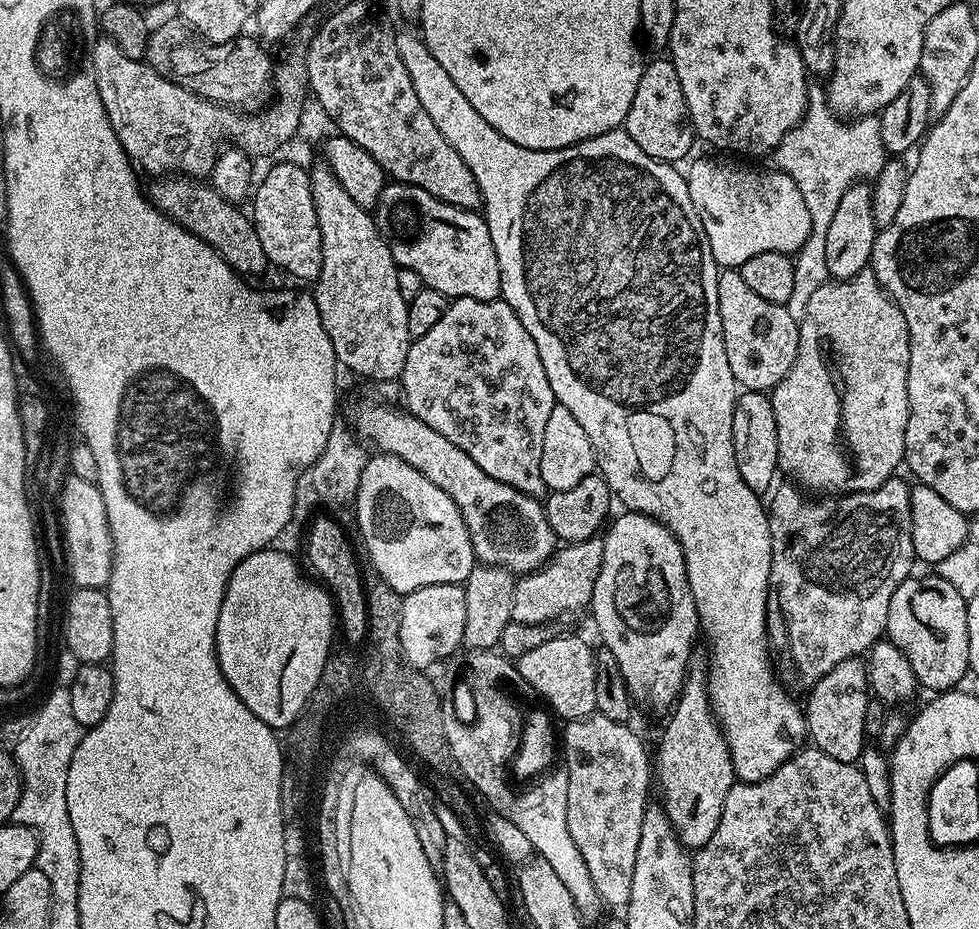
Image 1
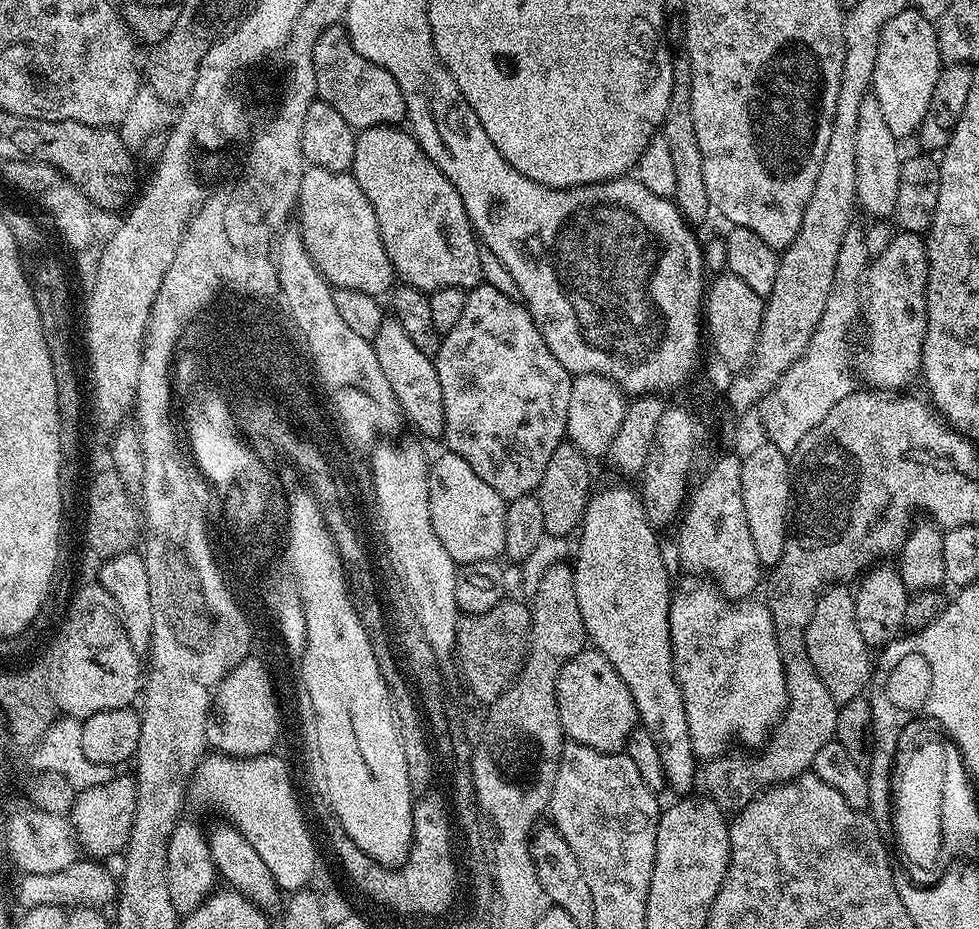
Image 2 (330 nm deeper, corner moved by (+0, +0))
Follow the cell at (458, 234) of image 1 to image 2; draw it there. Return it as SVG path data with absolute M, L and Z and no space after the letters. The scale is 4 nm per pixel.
M387 124L363 129L356 138L350 174L358 186L362 186L362 194L366 194L370 206L374 206L374 218L378 218L378 230L392 263L392 271L403 283L412 284L421 292L429 294L439 288L471 290L481 283L478 266L478 250L481 245L468 220L466 206L458 190L454 190L450 178L446 178L446 174L442 174L442 170L430 162L411 131Z

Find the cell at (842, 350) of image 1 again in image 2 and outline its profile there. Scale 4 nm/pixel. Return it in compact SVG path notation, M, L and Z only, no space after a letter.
M919 232L895 233L896 237L881 250L880 256L871 257L866 273L866 291L862 296L862 312L868 316L868 349L860 356L860 372L869 389L889 394L904 390L921 371L922 350L926 338L926 282L928 281L928 245Z

